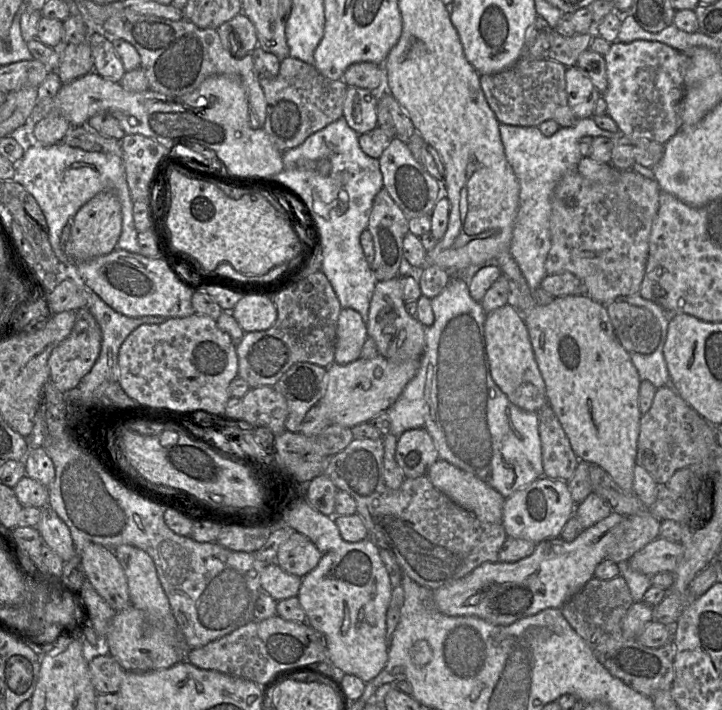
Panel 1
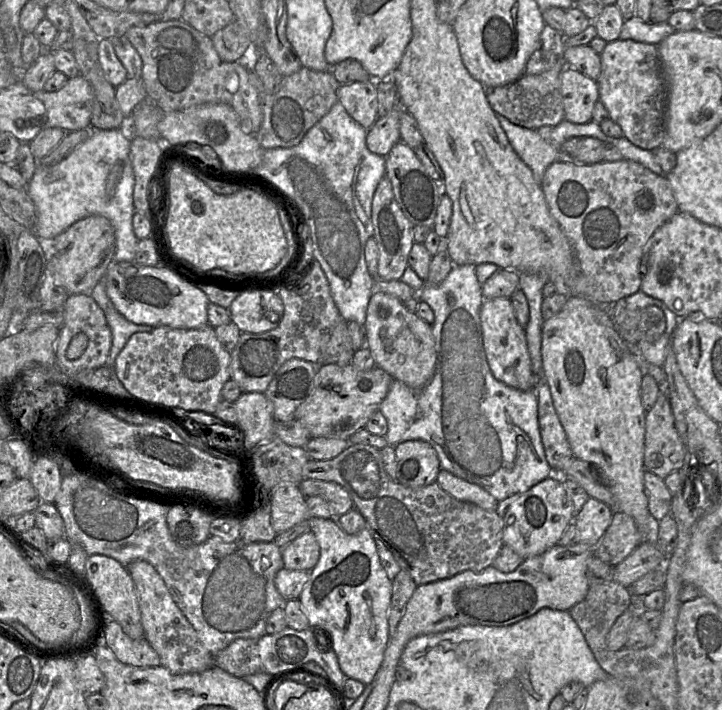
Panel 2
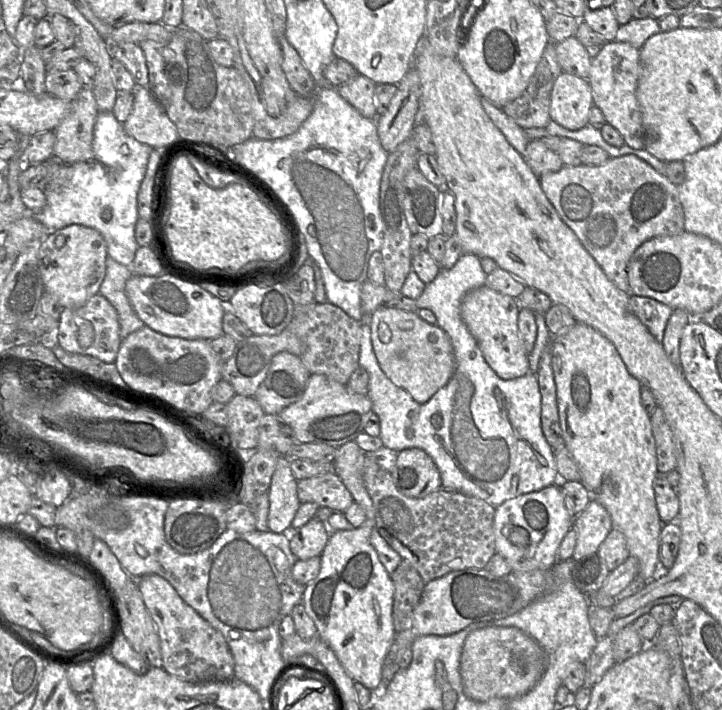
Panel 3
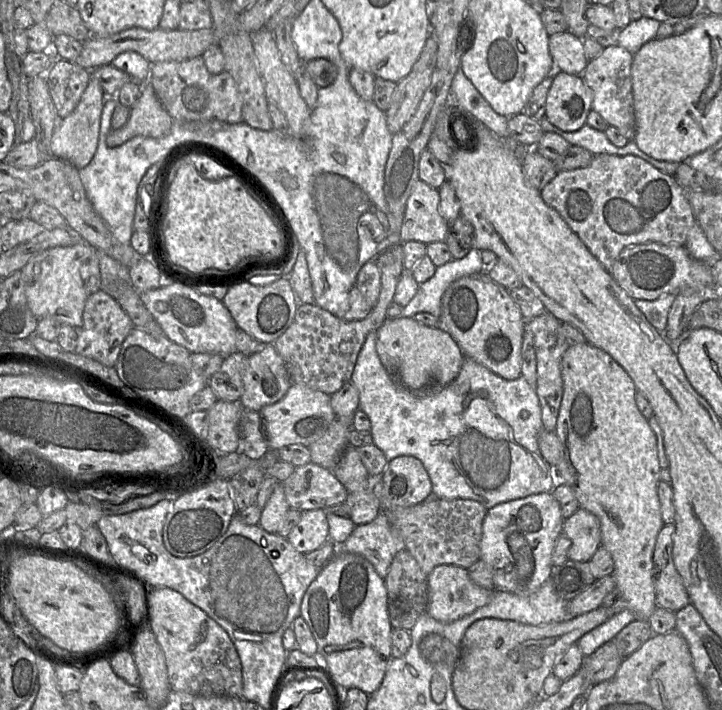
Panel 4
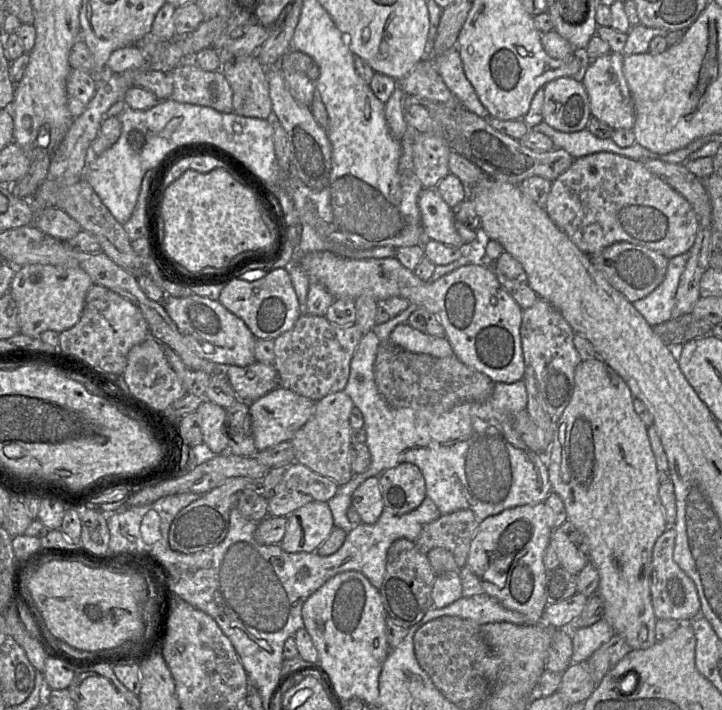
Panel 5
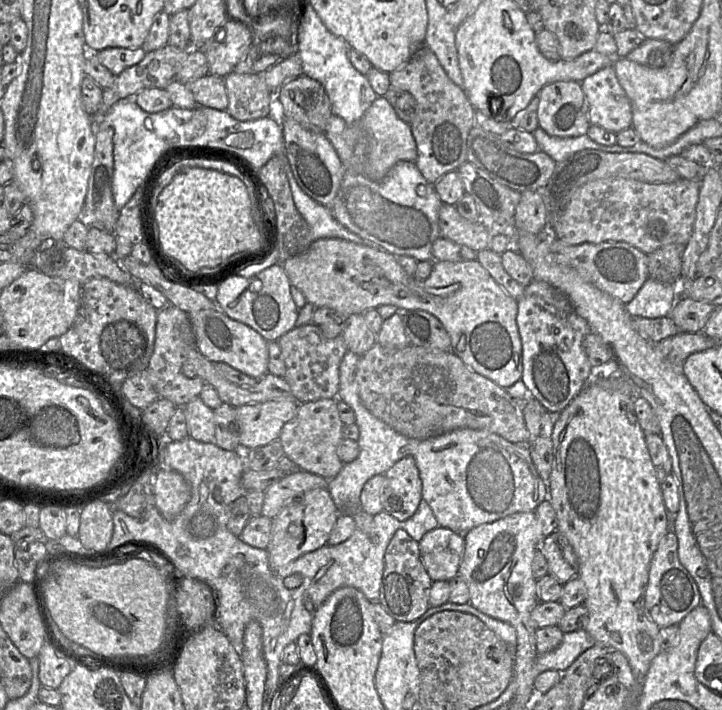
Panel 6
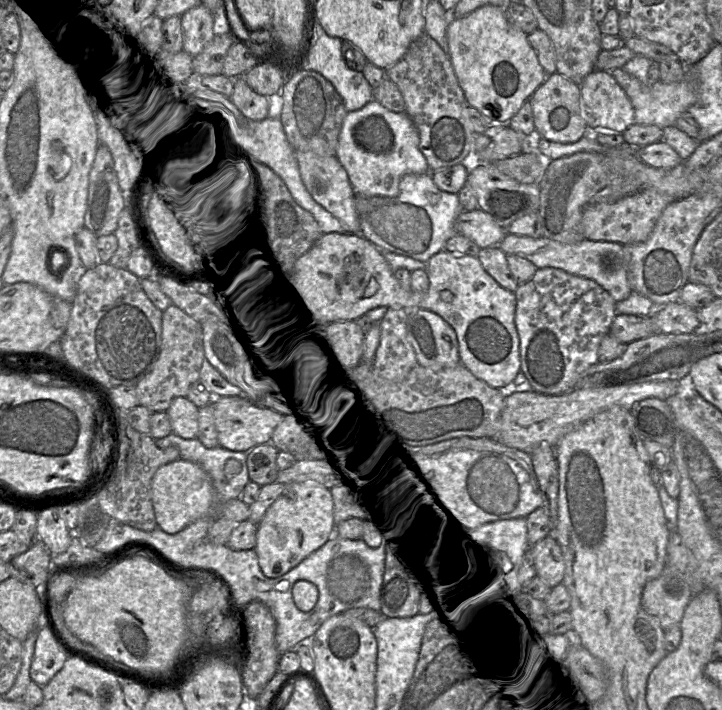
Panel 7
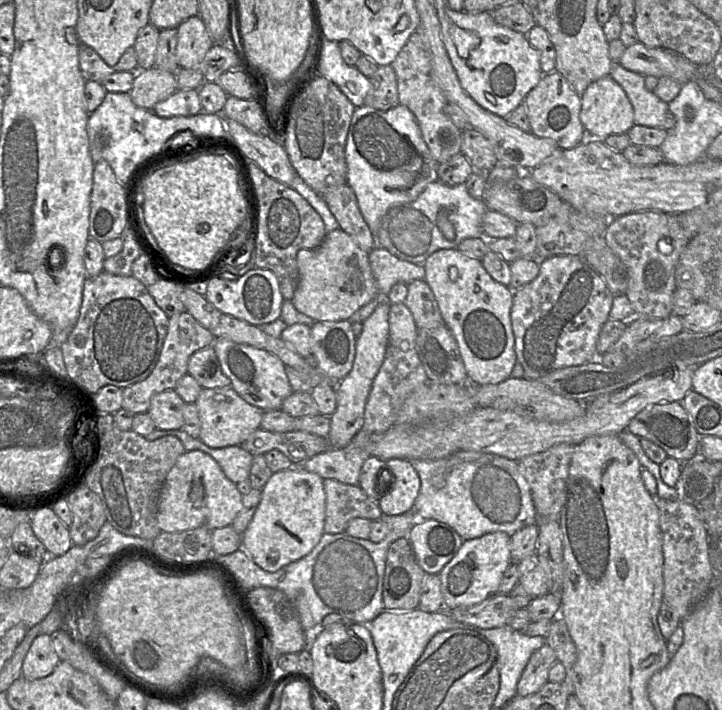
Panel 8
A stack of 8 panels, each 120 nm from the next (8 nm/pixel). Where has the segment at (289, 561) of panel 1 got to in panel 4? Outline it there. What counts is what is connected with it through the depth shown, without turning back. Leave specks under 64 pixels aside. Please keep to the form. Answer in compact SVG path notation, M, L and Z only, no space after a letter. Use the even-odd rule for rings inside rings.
M323 509L303 511L299 523L287 537L290 544L302 554L319 549L329 541L327 514Z

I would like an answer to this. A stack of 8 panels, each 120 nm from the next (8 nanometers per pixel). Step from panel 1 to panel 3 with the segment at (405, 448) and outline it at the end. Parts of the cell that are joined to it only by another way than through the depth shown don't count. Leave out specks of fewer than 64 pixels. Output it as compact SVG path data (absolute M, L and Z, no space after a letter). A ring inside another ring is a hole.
M408 448L398 452L391 477L398 491L409 498L421 498L442 488L436 464L420 448Z

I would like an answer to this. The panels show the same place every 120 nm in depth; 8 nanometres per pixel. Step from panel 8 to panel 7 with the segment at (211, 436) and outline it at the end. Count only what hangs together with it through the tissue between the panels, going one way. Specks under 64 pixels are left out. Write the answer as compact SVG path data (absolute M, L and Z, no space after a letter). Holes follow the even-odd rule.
M243 395L214 397L211 404L219 446L232 451L248 452L257 445L271 442L282 414L278 409L256 405Z

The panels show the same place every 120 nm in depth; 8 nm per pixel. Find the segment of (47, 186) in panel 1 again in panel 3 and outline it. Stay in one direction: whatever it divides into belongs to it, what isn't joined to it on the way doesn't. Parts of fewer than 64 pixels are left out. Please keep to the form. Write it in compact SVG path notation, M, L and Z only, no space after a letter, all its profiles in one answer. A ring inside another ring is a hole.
M99 112L93 131L92 158L69 165L71 166L70 180L59 189L44 189L45 206L38 213L30 214L50 231L57 231L69 225L82 225L97 230L106 242L108 256L126 267L131 267L138 249L135 240L135 226L139 219L137 194L153 149L128 135L123 124L117 121L112 112Z

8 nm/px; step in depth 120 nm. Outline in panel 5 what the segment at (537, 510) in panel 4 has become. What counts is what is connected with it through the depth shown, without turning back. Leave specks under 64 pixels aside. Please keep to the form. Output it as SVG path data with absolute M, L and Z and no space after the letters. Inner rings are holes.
M544 502L535 505L517 506L489 516L480 522L470 545L466 566L480 580L484 594L497 600L504 608L522 614L527 625L543 623L541 617L548 604L546 599L548 571L544 567L543 555L549 546L553 531L552 512Z

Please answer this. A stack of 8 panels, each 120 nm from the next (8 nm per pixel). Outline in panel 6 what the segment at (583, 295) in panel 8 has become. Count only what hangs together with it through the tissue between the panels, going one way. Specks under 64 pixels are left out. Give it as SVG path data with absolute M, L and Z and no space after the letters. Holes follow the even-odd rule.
M533 279L518 299L517 325L522 342L522 380L528 394L536 398L550 413L559 415L588 384L591 364L583 347L583 339L591 333L588 322L579 316L569 299L544 281Z

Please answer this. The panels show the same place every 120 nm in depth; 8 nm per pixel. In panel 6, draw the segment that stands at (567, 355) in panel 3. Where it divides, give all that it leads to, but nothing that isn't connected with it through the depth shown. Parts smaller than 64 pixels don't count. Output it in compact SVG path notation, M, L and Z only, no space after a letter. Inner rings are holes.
M587 384L581 392L559 415L555 415L555 425L552 433L553 464L549 479L548 496L557 518L559 531L572 546L578 562L577 576L584 582L587 590L583 605L587 609L587 623L584 630L595 640L596 644L603 644L613 650L622 652L628 659L632 673L637 682L642 682L652 660L661 651L660 627L650 618L645 605L645 591L649 579L651 559L659 542L671 528L671 517L667 511L661 490L661 484L656 477L656 468L652 462L646 440L634 408L634 398L622 392L602 388L598 385Z

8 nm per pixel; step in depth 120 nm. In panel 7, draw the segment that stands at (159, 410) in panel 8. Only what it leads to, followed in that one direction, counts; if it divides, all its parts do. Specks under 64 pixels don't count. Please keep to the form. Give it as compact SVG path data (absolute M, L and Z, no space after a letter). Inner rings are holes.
M187 397L174 398L166 411L172 433L185 439L197 438L198 410L199 408Z

